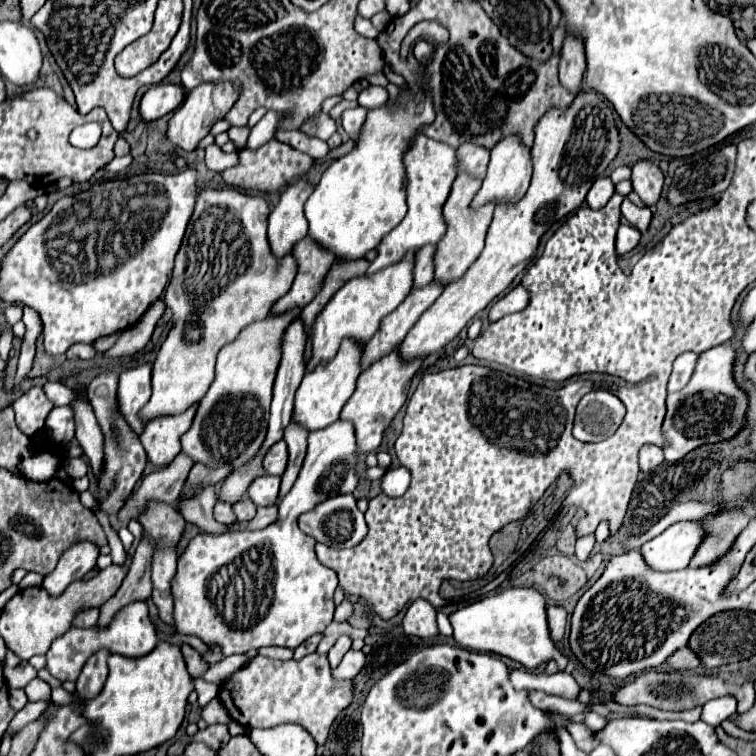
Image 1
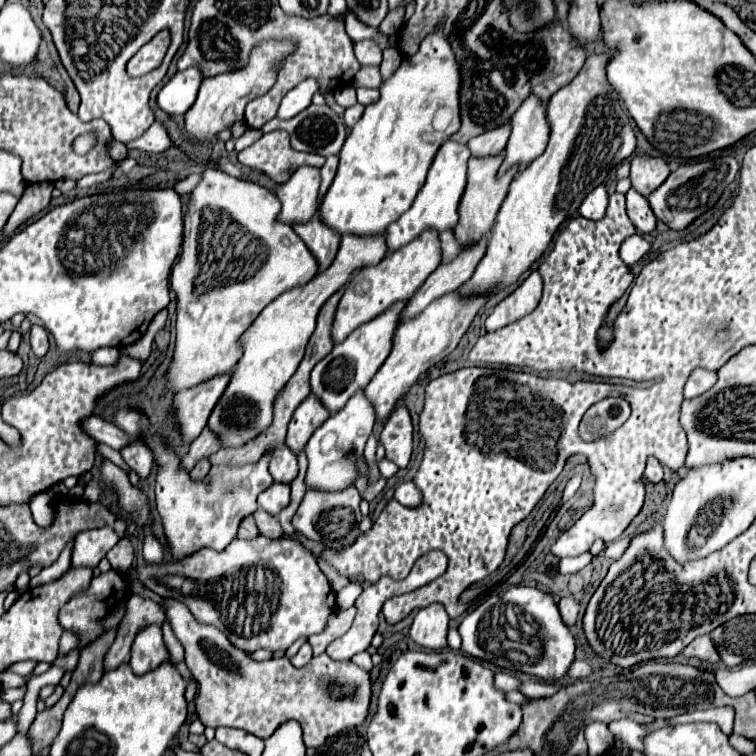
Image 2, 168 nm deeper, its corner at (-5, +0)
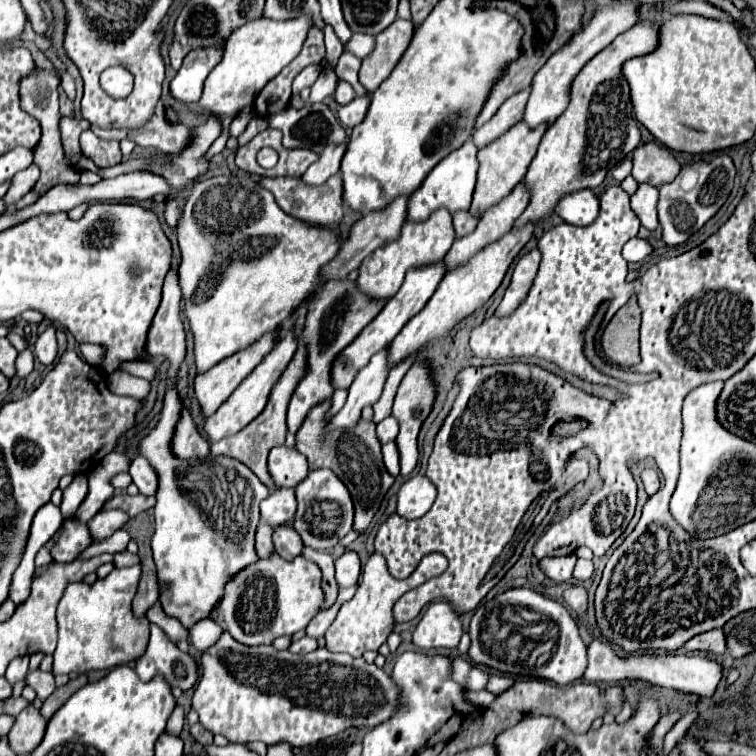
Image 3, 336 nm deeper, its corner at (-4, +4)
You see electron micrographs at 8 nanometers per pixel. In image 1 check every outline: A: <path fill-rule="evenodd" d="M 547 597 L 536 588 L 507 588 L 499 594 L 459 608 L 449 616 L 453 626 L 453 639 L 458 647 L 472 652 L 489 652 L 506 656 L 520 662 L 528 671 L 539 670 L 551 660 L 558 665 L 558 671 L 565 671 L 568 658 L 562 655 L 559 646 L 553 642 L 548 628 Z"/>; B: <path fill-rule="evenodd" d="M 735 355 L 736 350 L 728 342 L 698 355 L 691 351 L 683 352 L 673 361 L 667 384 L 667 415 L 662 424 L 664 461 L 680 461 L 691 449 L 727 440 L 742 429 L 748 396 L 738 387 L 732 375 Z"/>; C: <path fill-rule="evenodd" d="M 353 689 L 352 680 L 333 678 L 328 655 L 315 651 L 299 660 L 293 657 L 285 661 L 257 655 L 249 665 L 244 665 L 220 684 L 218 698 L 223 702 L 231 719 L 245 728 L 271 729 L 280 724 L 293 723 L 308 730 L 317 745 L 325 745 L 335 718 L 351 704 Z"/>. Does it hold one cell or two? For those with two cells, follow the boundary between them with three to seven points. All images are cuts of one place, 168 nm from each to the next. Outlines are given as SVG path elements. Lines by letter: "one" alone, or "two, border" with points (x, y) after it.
A: one
B: two, border (698, 355), (687, 383), (680, 389), (668, 393)
C: one

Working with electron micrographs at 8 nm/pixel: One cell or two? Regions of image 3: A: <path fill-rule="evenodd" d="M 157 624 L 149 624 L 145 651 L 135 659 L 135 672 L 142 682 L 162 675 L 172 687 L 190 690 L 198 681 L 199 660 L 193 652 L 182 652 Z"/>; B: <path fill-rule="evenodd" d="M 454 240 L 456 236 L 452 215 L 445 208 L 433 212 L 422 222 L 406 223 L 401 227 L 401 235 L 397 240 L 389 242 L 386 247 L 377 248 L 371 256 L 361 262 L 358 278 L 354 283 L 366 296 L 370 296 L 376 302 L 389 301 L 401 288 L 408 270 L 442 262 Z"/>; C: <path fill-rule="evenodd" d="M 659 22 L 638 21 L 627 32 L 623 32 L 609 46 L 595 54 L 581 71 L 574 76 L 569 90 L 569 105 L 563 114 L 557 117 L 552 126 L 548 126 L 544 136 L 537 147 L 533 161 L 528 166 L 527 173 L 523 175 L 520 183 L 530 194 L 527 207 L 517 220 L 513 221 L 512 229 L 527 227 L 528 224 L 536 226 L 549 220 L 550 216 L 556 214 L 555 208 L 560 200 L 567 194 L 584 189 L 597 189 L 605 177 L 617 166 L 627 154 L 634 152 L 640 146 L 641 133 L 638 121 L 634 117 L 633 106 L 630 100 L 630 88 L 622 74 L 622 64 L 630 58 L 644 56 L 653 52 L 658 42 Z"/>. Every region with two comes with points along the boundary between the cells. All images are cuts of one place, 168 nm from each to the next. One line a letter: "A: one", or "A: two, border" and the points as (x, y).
A: one
B: one
C: one

